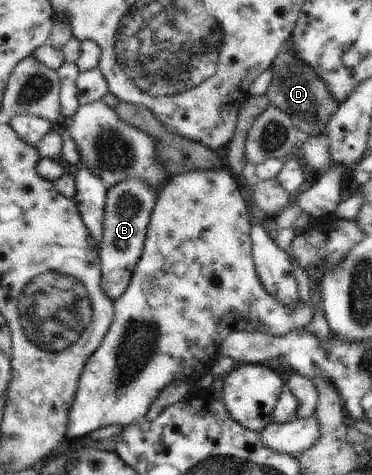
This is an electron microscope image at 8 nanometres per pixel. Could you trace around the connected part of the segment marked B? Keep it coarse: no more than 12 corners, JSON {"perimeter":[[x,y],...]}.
{"perimeter":[[141,180],[107,189],[101,288],[118,300],[157,198]]}

